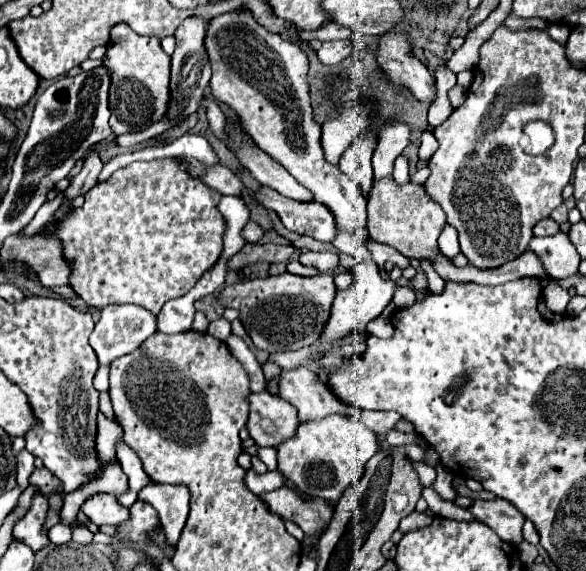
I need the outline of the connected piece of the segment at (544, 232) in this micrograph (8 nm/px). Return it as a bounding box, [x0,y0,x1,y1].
[533,218,559,236]

